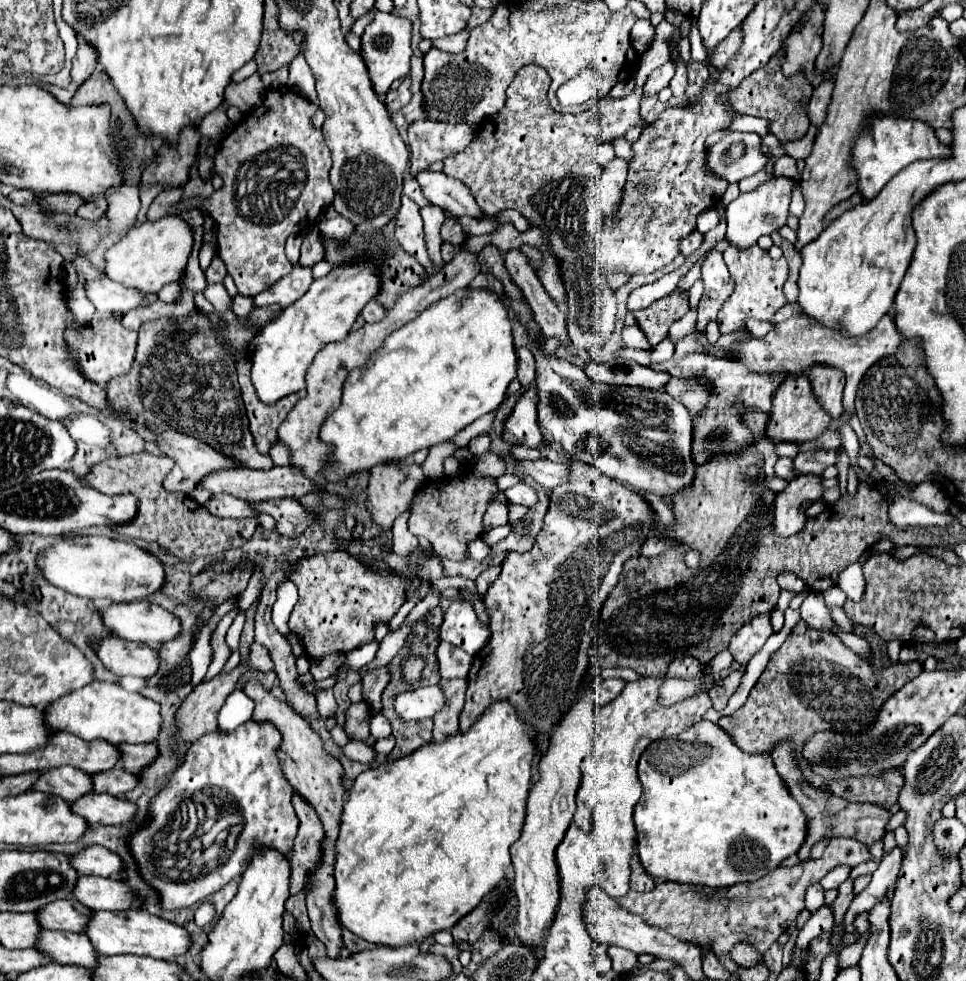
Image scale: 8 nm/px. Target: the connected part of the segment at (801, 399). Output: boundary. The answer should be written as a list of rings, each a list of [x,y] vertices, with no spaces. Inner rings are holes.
[[[788,376],[774,394],[766,436],[774,442],[808,442],[820,438],[830,422],[832,416],[822,408],[822,404],[818,404],[818,398],[810,390],[810,380],[806,376]]]

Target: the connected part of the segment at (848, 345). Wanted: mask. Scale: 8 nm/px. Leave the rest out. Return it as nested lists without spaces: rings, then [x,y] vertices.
[[[888,312],[886,316],[882,316],[882,320],[870,332],[866,332],[866,336],[842,336],[842,332],[830,332],[828,328],[822,328],[822,324],[810,326],[808,322],[810,320],[806,320],[806,316],[794,316],[786,322],[776,324],[776,328],[770,330],[764,338],[750,338],[748,342],[734,344],[730,352],[740,360],[744,360],[750,370],[766,374],[778,370],[784,370],[788,374],[804,372],[812,364],[828,364],[840,368],[846,374],[844,408],[854,410],[854,396],[862,376],[868,372],[868,368],[872,368],[872,364],[898,352],[900,344],[904,342],[904,336],[898,332],[894,324],[894,314]]]

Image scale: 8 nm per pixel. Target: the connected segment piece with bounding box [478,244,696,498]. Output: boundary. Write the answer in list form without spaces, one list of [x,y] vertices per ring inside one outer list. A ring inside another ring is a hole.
[[[492,244],[484,246],[478,254],[482,272],[492,274],[504,286],[504,296],[510,298],[510,306],[522,324],[526,324],[528,332],[528,350],[536,358],[536,390],[538,390],[538,424],[552,438],[552,442],[560,444],[562,450],[576,456],[578,460],[592,464],[606,476],[612,476],[628,486],[634,486],[640,492],[656,494],[656,496],[674,496],[674,492],[684,492],[690,488],[690,480],[694,480],[696,464],[690,456],[694,416],[680,402],[662,404],[656,398],[656,390],[642,388],[626,388],[626,386],[608,386],[594,384],[582,366],[572,364],[570,360],[552,356],[544,352],[542,328],[534,324],[534,314],[526,300],[522,300],[522,292],[510,280],[510,274],[504,266],[504,256]],[[590,432],[596,432],[602,440],[608,442],[606,456],[588,456],[588,438]]]

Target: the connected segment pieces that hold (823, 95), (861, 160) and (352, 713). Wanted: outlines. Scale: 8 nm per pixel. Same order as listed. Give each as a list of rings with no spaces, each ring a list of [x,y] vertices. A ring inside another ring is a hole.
[[[830,76],[820,86],[814,88],[814,94],[812,94],[812,100],[810,100],[810,106],[808,106],[808,116],[810,116],[812,124],[818,126],[826,118],[826,108],[830,104],[832,90],[834,90],[834,76]]]
[[[874,118],[872,128],[866,130],[864,136],[860,134],[854,144],[852,166],[858,174],[858,190],[864,194],[864,200],[870,200],[900,168],[906,168],[910,162],[920,158],[949,158],[950,154],[949,147],[938,142],[928,124],[904,118]]]
[[[360,700],[348,708],[348,718],[346,718],[346,734],[354,736],[356,740],[366,740],[370,734],[370,720],[374,712],[372,706],[366,700]]]

